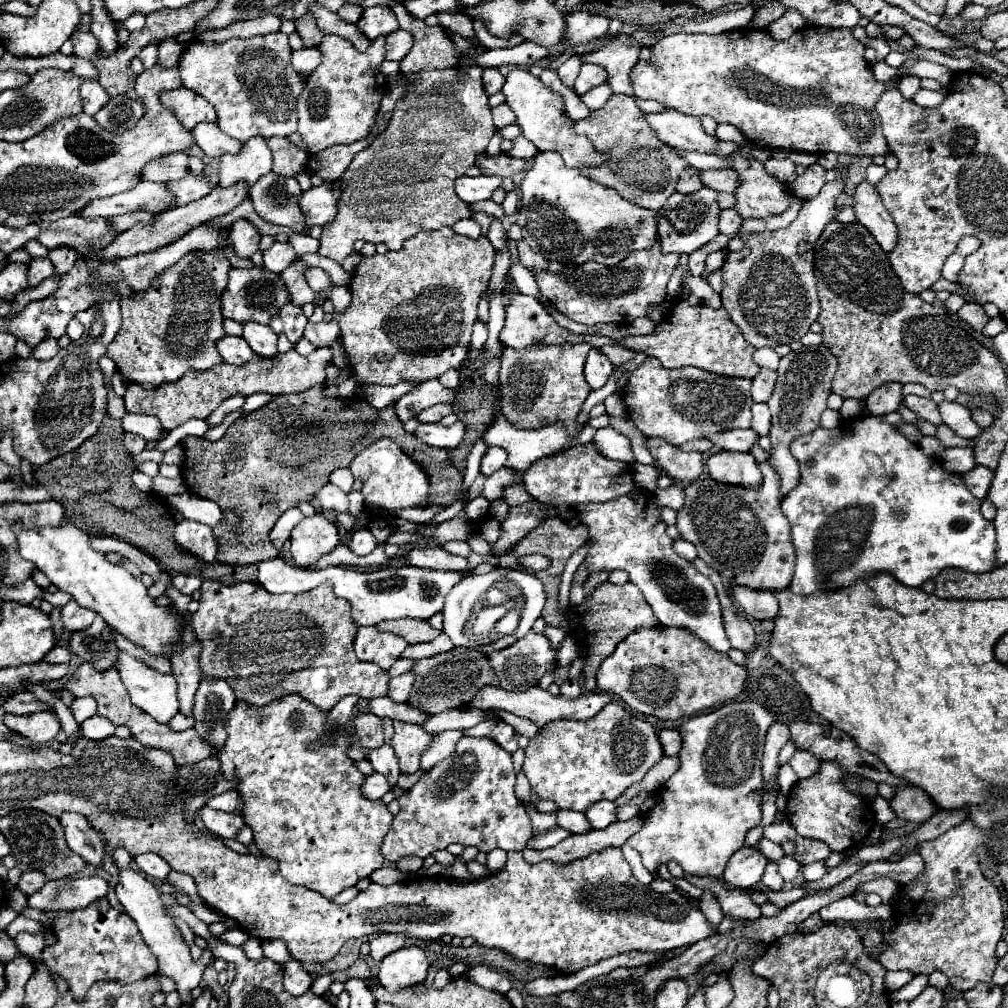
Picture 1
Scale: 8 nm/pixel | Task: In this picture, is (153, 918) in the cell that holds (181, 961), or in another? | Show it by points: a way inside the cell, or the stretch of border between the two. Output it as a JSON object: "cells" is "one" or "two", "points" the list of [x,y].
{"cells":"one","points":[[178,963]]}

